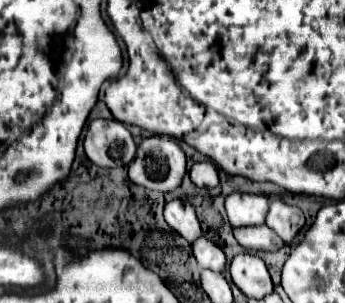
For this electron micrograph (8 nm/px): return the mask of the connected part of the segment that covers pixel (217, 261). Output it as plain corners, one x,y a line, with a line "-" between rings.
200,236
198,240
192,242
192,252
194,252
200,268
210,268
210,270
224,272
226,256
224,256
224,252
222,252
212,240
208,240
206,236

